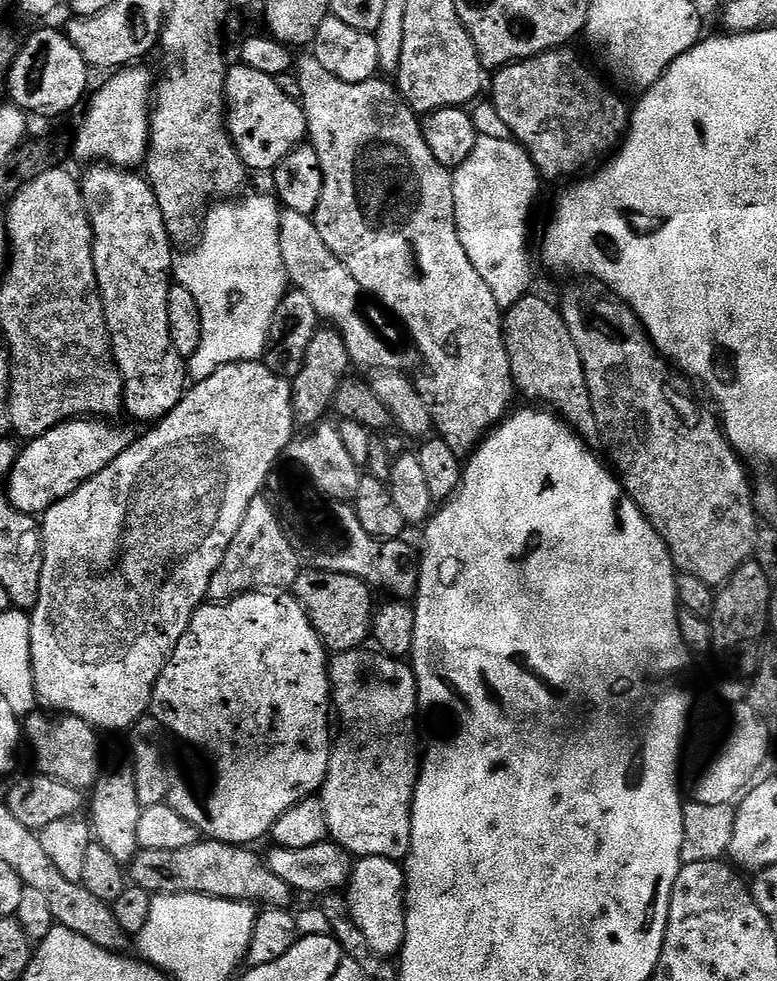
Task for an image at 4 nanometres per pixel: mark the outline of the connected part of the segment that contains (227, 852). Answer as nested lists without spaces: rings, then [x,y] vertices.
[[[201,838],[186,850],[150,850],[137,852],[130,865],[130,880],[135,887],[153,894],[202,894],[223,900],[255,902],[268,908],[287,909],[294,893],[278,874],[268,868],[267,863],[248,846],[227,844],[215,838]]]

